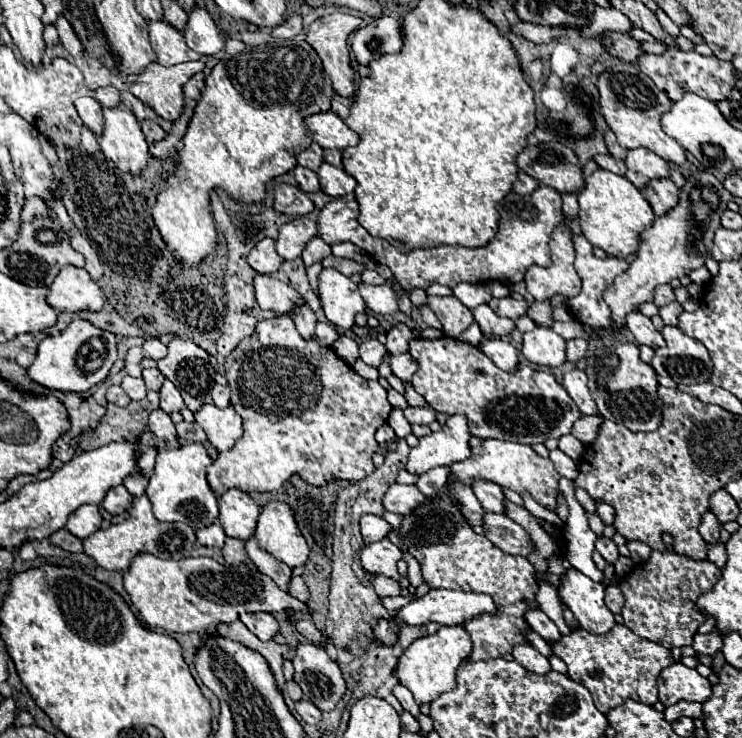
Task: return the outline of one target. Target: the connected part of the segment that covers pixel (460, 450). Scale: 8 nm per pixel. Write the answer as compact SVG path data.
M453 414L447 418L439 432L433 432L419 440L415 448L411 448L407 470L413 474L423 474L431 468L461 462L471 456L469 446L469 426L467 416Z

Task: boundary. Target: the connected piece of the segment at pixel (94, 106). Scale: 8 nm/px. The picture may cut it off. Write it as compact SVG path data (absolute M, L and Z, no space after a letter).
M83 96L75 100L75 108L79 112L79 118L83 120L83 124L93 132L93 134L101 134L103 132L103 114L101 114L101 104L91 98L91 96Z

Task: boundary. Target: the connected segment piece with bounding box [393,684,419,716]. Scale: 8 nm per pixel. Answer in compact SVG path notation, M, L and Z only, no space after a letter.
M395 684L395 688L393 688L393 696L401 702L401 706L403 706L407 712L411 712L413 716L419 716L419 706L415 704L413 694L411 694L403 684Z

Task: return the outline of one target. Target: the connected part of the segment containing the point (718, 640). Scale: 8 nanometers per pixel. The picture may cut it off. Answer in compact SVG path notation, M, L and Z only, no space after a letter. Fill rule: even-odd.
M711 632L711 634L697 634L693 638L693 648L697 654L707 654L713 656L717 650L721 650L723 646L723 638L719 632Z

